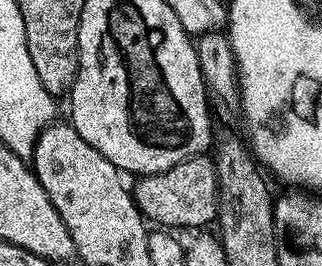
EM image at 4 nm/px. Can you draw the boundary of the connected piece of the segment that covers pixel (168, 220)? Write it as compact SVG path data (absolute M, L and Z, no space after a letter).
M201 154L190 160L183 160L165 172L155 176L141 175L140 185L135 185L134 199L140 211L149 221L157 220L157 225L176 228L200 228L208 224L222 208L220 175L216 172L216 162L211 155Z

